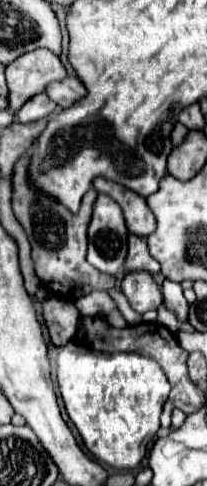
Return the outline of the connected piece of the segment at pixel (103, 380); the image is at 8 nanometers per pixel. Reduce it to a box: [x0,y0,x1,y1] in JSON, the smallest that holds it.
[57,341,169,469]

